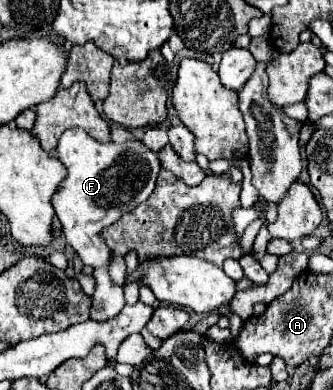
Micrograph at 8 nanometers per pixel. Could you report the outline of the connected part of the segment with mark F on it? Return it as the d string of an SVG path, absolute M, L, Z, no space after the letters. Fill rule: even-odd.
M71 128L63 132L57 146L57 158L67 166L69 176L65 178L59 194L55 194L55 212L63 224L63 234L67 242L77 250L83 264L95 268L97 288L91 296L91 318L107 320L121 312L125 306L123 288L109 280L109 250L101 244L101 230L117 222L123 214L135 210L141 202L149 198L155 188L159 174L159 158L143 142L129 140L125 144L101 144L93 140L85 130Z

